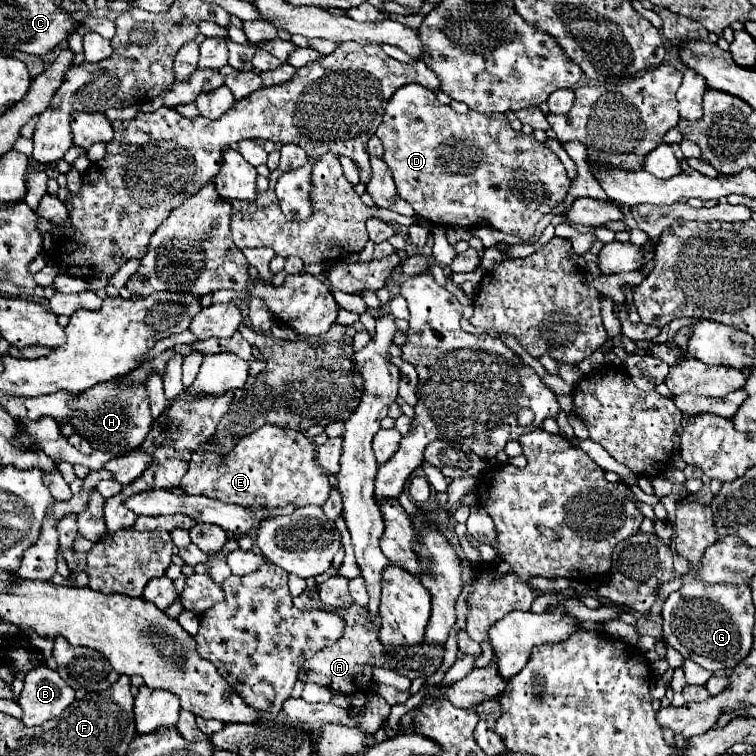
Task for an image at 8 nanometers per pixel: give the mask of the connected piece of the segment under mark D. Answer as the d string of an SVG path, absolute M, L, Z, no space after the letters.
M405 84L391 96L375 134L385 148L383 160L393 174L399 196L413 206L415 214L441 226L473 228L489 224L521 240L531 240L541 216L557 208L571 186L557 154L533 136L513 130L505 114L479 114L473 110L457 114L451 106L441 104L435 92L419 84Z

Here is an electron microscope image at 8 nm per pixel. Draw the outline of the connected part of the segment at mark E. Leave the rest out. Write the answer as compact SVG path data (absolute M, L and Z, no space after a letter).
M261 426L253 434L241 438L231 454L223 460L203 444L191 458L189 470L181 480L181 488L187 494L203 494L227 504L253 506L253 508L283 508L293 504L295 508L317 504L323 506L329 498L327 474L317 466L313 442L297 432L279 426Z

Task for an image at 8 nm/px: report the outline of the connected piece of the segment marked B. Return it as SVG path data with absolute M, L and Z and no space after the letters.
M33 668L25 676L25 688L19 698L25 726L39 726L57 718L75 700L75 690L63 678L47 668Z

